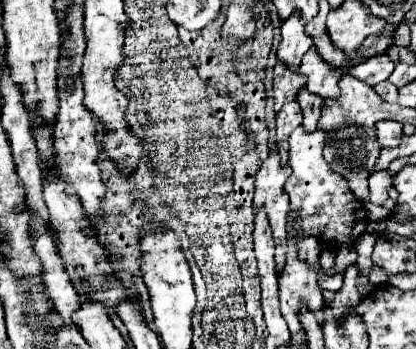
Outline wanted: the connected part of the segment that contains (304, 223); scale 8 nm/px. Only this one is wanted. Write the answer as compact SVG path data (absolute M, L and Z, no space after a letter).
M300 126L294 128L288 142L290 142L288 164L292 168L292 176L284 186L284 190L290 196L288 222L292 222L292 228L300 228L306 236L320 238L320 242L326 246L340 248L344 244L354 244L354 240L366 230L368 214L364 206L354 198L344 176L336 174L324 160L322 150L326 142L326 132L320 128L314 132L306 132Z

